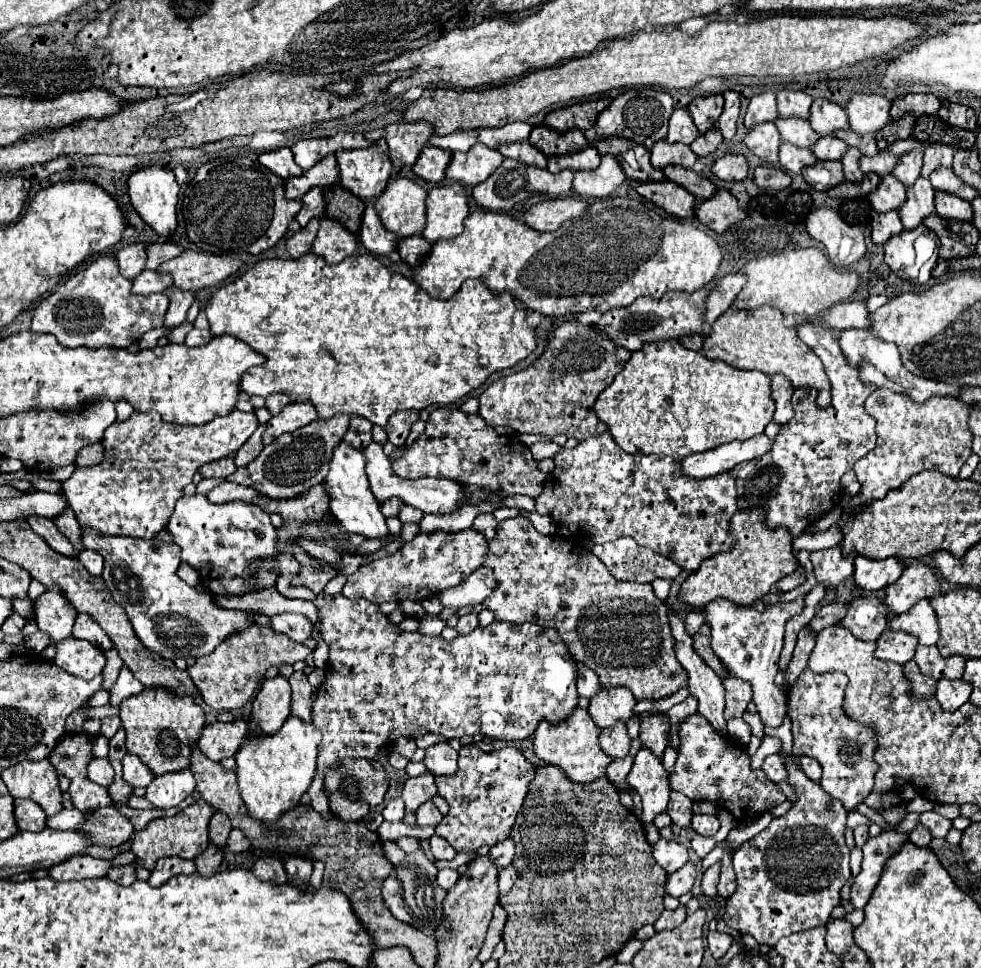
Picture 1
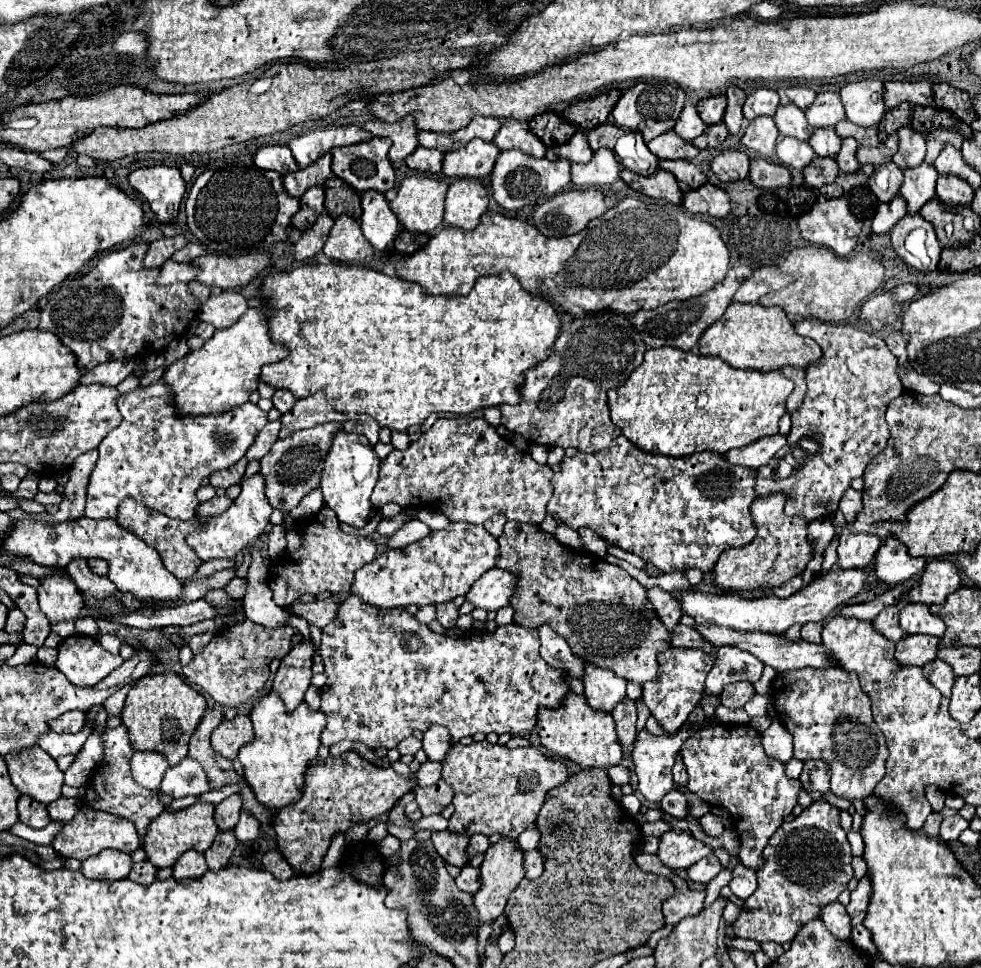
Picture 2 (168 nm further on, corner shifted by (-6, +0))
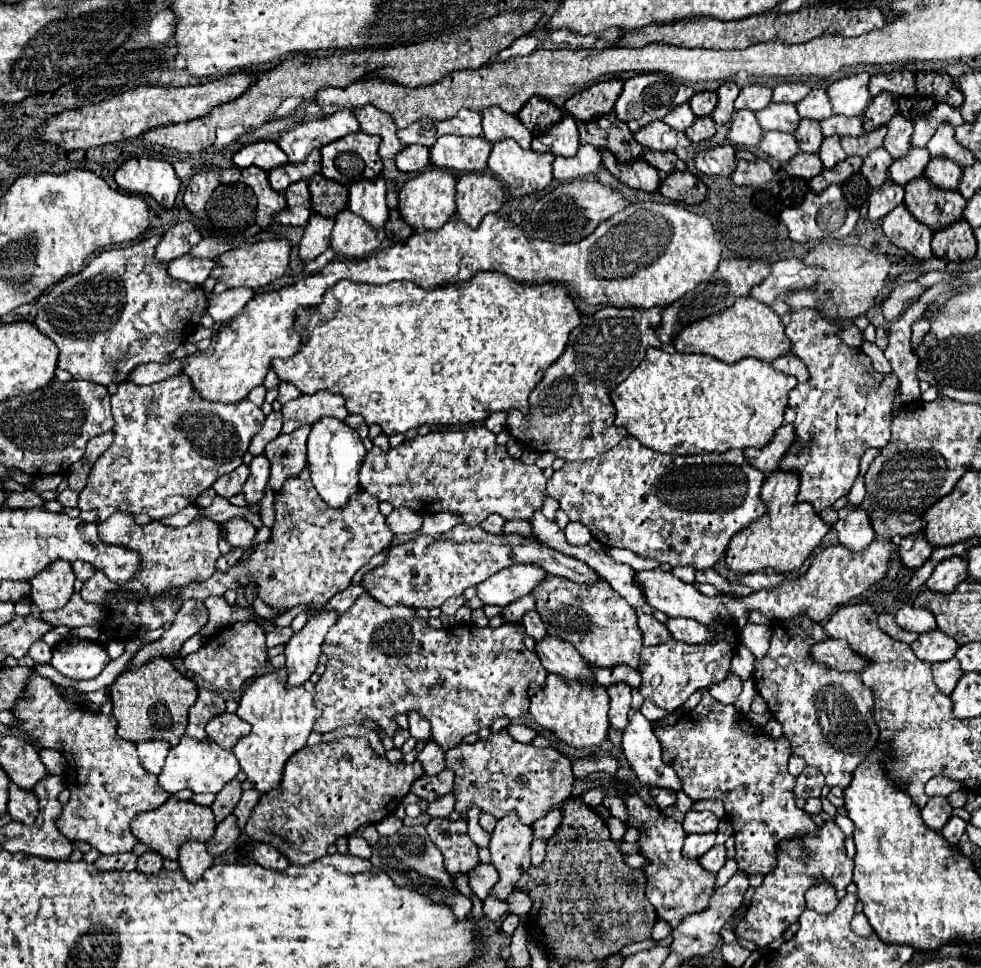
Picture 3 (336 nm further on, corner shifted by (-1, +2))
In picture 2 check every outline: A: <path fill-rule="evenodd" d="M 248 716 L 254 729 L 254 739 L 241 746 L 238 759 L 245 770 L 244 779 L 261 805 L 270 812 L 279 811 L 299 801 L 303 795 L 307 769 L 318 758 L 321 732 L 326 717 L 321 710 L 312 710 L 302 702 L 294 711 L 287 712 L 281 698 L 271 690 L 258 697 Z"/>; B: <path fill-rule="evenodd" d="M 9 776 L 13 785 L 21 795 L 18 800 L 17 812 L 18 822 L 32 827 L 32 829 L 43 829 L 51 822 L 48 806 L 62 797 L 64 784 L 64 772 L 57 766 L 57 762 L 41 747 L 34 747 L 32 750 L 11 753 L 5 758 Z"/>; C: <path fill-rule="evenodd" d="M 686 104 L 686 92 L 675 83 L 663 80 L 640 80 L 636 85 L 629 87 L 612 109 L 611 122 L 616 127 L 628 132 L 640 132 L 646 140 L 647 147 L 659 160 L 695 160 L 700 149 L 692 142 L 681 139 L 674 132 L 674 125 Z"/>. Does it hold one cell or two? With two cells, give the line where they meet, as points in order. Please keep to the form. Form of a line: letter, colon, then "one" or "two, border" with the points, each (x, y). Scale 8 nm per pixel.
A: one
B: two, border (21, 796), (25, 794), (47, 806)
C: two, border (673, 130), (666, 130), (646, 142)

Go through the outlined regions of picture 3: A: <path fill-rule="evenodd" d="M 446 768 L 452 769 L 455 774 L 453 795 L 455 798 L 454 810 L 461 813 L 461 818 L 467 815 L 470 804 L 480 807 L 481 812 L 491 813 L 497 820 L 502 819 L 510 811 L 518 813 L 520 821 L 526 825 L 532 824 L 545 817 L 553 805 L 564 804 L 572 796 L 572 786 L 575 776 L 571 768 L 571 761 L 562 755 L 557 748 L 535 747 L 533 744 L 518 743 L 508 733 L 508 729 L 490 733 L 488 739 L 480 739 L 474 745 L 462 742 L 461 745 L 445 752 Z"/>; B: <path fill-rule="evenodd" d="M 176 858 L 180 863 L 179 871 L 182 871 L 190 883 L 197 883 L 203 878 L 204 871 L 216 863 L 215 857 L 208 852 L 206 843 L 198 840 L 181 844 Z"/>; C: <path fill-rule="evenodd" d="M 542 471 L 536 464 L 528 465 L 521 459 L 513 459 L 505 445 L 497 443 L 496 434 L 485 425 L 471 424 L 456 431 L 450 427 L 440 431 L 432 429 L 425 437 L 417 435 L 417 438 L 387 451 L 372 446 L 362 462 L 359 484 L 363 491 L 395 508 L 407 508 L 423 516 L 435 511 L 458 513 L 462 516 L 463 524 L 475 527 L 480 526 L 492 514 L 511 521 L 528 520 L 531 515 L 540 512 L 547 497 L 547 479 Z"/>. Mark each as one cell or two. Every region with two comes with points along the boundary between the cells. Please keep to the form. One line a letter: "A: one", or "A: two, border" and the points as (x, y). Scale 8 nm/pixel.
A: one
B: one
C: one

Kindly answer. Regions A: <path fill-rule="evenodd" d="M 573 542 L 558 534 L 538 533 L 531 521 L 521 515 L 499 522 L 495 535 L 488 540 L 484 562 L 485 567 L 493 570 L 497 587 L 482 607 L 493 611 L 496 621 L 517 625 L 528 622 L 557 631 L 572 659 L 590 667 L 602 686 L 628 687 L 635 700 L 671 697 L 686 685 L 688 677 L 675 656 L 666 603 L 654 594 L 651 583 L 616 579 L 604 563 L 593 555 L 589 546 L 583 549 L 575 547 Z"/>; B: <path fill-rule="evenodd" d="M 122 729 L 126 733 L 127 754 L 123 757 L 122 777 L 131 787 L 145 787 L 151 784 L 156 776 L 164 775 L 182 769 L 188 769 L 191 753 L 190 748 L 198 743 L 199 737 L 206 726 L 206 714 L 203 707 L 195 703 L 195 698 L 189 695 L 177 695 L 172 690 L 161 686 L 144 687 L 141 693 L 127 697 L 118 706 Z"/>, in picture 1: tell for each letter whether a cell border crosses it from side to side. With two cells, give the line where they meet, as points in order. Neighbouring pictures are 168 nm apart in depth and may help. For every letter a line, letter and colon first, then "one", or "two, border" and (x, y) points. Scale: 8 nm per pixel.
A: one
B: two, border (128, 753), (134, 754), (156, 775)

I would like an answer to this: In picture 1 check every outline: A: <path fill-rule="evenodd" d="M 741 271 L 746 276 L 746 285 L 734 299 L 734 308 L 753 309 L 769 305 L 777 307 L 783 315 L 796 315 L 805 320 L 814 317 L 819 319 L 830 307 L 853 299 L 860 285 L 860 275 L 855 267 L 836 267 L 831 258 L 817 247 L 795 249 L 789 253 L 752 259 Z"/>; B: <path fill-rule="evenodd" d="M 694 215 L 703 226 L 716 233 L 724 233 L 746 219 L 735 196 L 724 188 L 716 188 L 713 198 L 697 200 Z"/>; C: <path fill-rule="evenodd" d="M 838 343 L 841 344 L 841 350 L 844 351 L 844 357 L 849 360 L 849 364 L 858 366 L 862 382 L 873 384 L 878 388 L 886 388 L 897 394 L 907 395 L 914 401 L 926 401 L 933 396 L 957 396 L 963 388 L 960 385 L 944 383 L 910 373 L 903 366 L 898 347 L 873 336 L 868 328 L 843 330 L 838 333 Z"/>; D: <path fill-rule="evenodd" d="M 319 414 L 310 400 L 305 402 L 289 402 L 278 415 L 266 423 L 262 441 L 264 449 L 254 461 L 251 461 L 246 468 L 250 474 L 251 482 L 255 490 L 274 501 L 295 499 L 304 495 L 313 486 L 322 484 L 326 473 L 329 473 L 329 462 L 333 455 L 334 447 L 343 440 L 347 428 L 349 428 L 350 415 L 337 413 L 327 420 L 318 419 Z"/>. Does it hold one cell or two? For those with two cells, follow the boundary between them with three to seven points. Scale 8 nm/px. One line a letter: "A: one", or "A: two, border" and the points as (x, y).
A: one
B: one
C: one
D: two, border (317, 419), (291, 432), (280, 434), (264, 445)

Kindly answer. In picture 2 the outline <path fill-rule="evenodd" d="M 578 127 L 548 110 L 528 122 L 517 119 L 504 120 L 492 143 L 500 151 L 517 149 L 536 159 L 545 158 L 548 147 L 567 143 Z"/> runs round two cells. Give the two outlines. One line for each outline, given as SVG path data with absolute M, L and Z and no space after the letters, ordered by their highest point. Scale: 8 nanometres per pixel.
M551 109L528 121L528 126L547 148L567 143L578 130L577 126L568 123Z
M517 119L504 120L492 143L499 147L501 152L517 149L536 159L545 158L547 153L546 145L531 132L528 122Z

